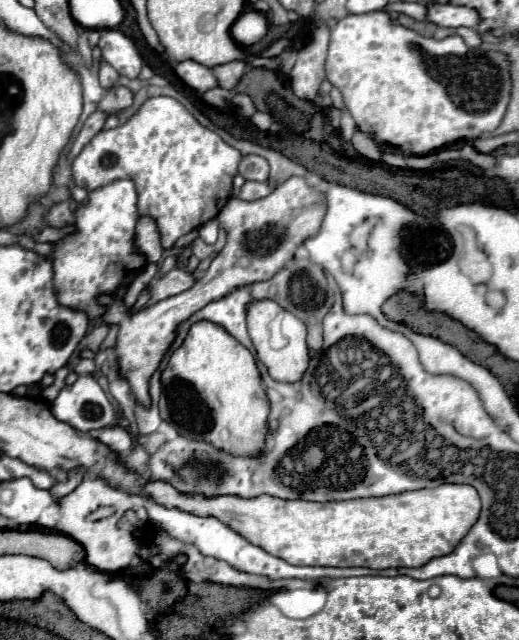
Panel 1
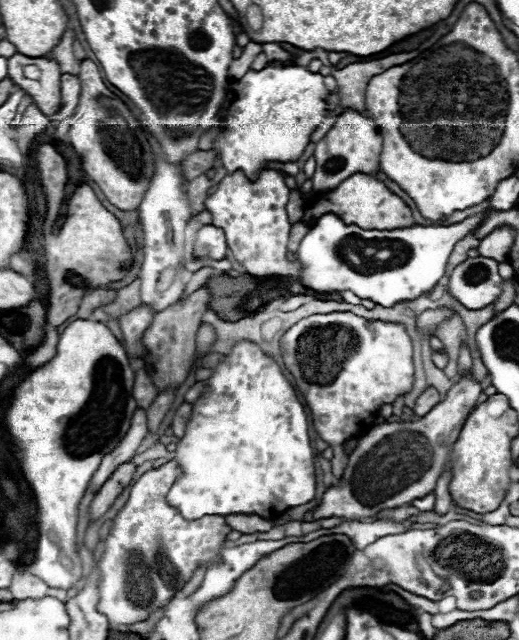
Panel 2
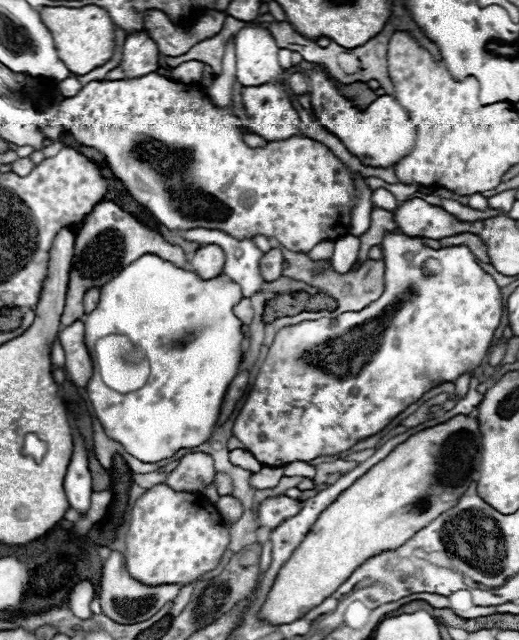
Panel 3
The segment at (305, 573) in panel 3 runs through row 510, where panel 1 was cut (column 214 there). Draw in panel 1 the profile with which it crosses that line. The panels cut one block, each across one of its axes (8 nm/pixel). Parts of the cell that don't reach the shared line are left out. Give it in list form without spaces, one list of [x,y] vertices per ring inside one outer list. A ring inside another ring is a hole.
[[[200,320],[190,326],[182,346],[170,354],[168,366],[162,372],[162,392],[164,392],[162,402],[166,404],[170,412],[168,420],[180,426],[176,428],[180,434],[188,438],[212,442],[216,448],[226,450],[230,454],[240,454],[240,456],[254,456],[264,450],[264,438],[268,432],[266,420],[268,420],[270,404],[268,404],[264,386],[260,382],[256,360],[222,326],[214,322],[206,322],[206,320]]]

